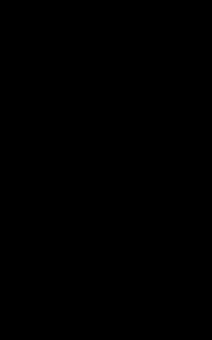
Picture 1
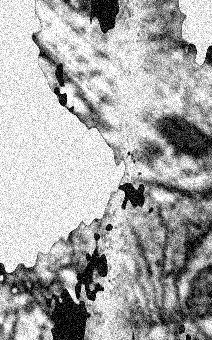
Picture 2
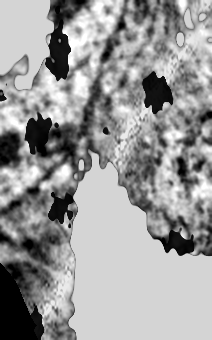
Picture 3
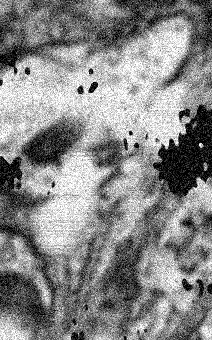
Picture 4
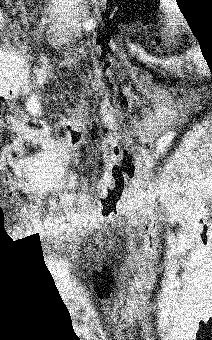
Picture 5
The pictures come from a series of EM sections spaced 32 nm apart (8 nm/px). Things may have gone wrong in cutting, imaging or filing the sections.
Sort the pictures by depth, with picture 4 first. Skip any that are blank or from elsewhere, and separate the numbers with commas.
4, 2, 5, 3

